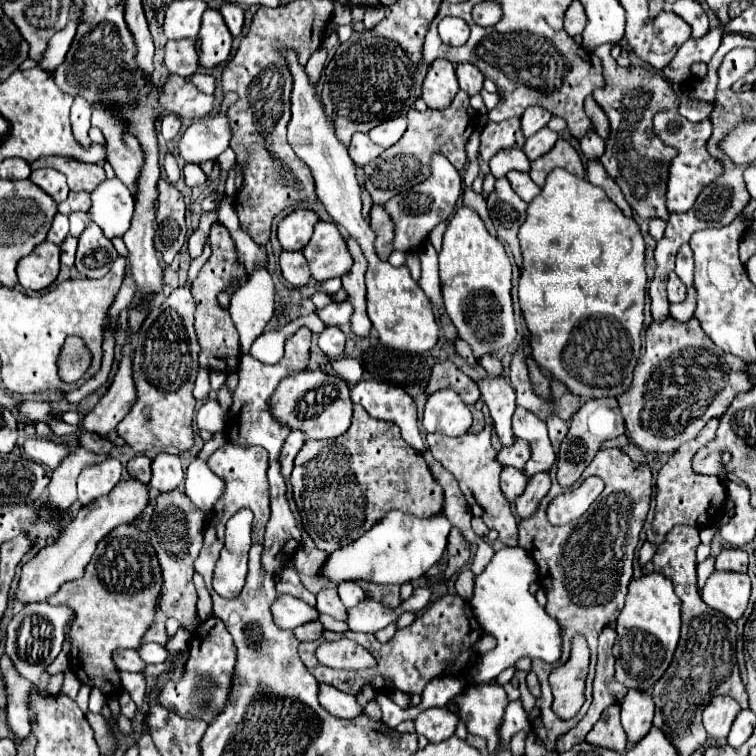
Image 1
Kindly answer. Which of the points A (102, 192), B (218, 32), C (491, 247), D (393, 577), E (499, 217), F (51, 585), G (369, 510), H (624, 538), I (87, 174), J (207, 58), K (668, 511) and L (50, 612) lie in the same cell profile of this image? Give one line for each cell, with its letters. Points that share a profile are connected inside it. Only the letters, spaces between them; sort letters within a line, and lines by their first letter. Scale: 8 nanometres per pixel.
A
B J
C
D
E
F
G
H
I
K
L

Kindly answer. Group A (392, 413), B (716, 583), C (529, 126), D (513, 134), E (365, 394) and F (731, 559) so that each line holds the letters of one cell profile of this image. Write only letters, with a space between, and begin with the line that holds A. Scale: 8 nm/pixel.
A E
B
C
D
F

